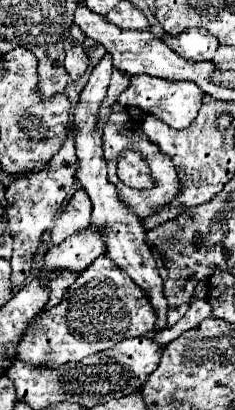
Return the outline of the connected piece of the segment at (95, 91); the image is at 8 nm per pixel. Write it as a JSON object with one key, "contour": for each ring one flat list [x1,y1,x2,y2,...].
{"contour":[[107,52,93,68,87,86,83,88,79,102,73,110,73,126,79,128,79,138,75,142,77,148,77,158,79,158,79,170,77,170,77,180,81,184,81,188,89,194,91,202,93,202,93,222,99,230,99,236,105,244,105,254,121,268,125,270,131,280,135,280,135,284,143,286,143,290,147,290,157,316,159,316,159,328,167,328,165,322,165,314,167,314,167,300,163,298,163,280,159,278,155,260,151,256,151,250,145,244,145,230,141,226,139,216,129,208,123,206,117,188,107,180,107,164,103,158,103,150,101,150,101,134,97,132,97,118,95,118,95,110,99,108,99,102,105,98,109,80,111,80,111,72,113,72,113,64,111,64,111,54]]}

